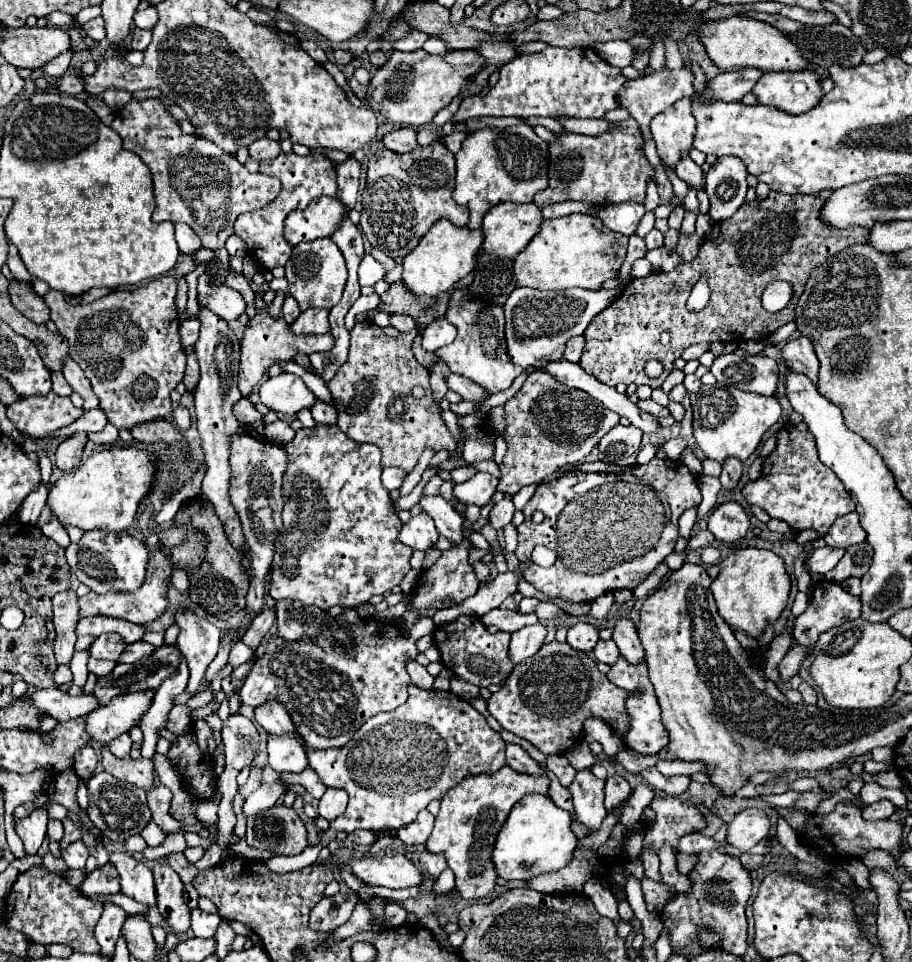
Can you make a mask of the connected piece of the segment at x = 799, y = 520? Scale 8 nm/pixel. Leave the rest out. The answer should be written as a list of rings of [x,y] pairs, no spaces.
[[[805,422],[785,424],[777,432],[777,446],[763,462],[761,478],[747,482],[741,488],[741,494],[749,504],[763,508],[771,518],[787,522],[791,530],[817,530],[819,538],[827,534],[837,516],[855,510],[851,496],[843,490],[843,482],[833,474],[833,470],[819,462],[815,438],[809,434]]]

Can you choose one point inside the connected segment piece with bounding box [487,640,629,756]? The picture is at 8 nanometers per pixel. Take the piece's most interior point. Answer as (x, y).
(546, 698)

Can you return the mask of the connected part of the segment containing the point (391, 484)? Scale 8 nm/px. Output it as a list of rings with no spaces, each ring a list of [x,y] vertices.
[[[385,468],[381,480],[383,480],[383,486],[387,490],[395,490],[395,488],[401,488],[403,478],[405,478],[405,472],[403,470],[399,470],[399,468]]]

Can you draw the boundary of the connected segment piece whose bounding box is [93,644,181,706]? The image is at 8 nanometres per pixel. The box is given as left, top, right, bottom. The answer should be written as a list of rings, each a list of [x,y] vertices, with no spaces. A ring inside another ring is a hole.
[[[163,644],[149,658],[143,658],[141,662],[133,664],[117,664],[109,676],[97,678],[93,694],[101,698],[103,706],[109,704],[109,700],[115,698],[117,694],[155,690],[161,684],[161,680],[167,678],[177,668],[177,658],[181,658],[177,646]]]

